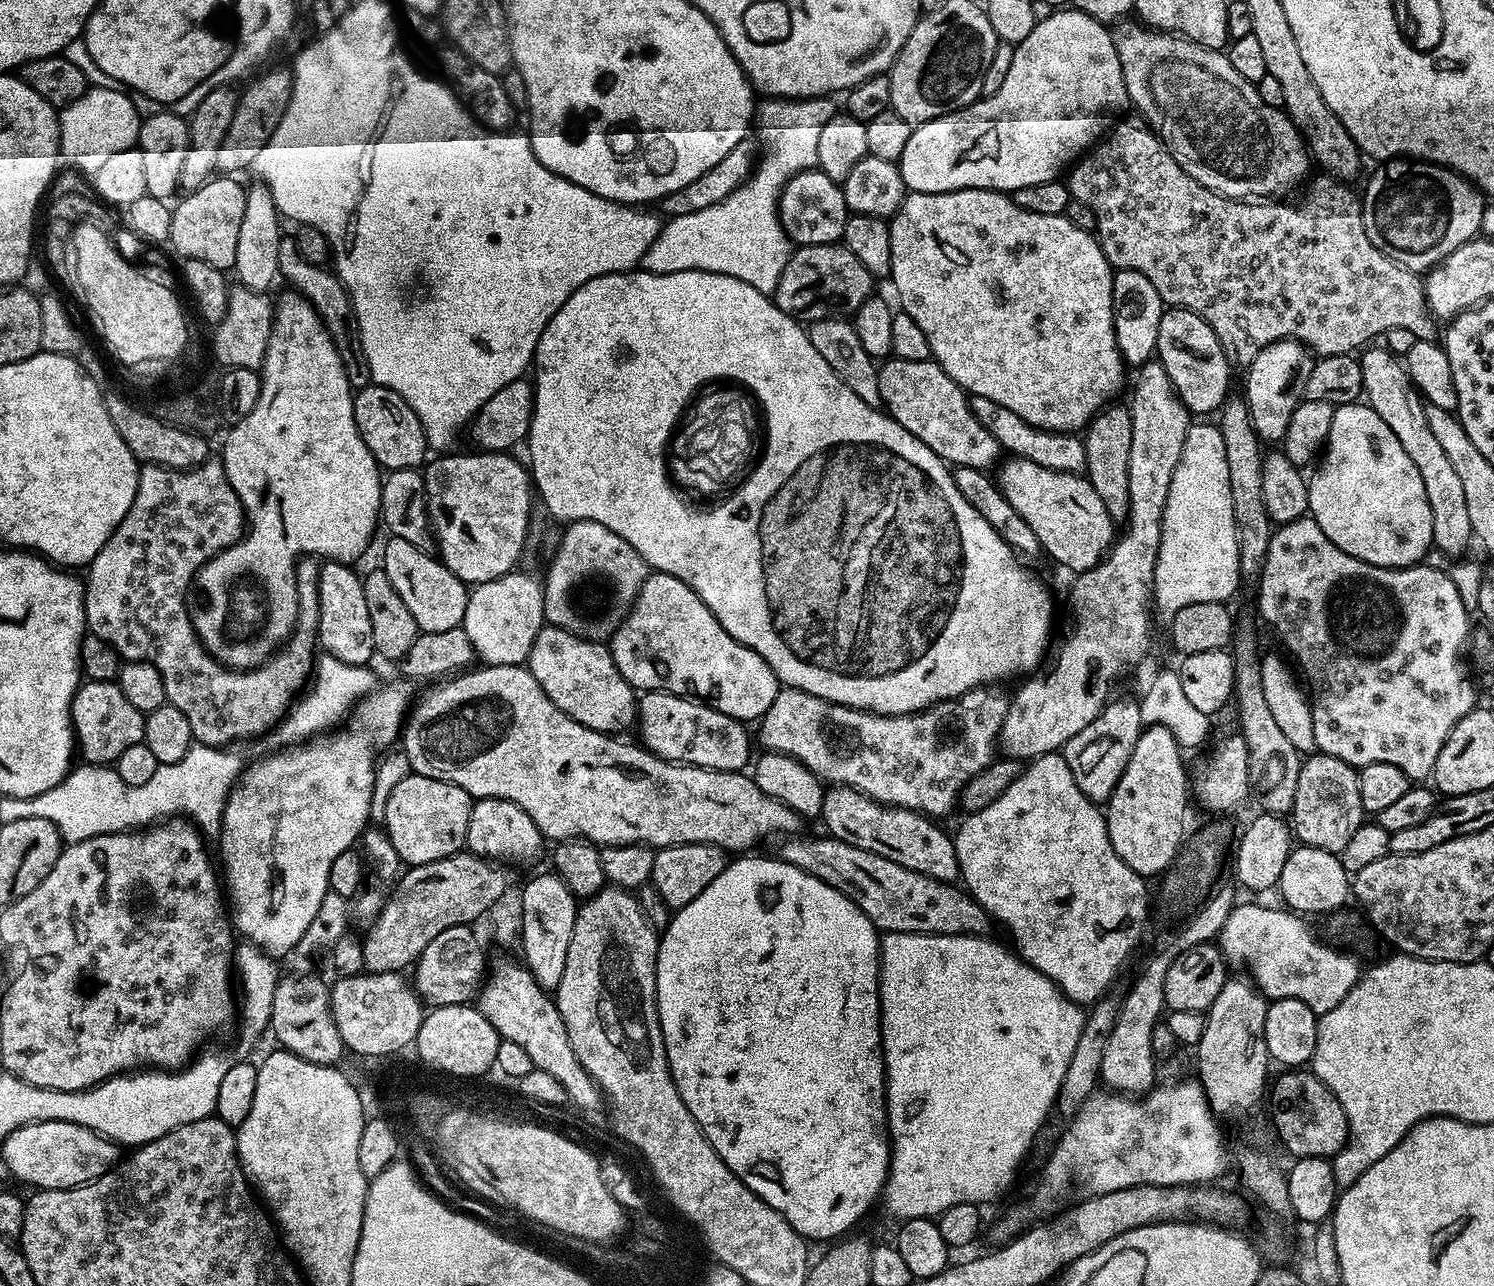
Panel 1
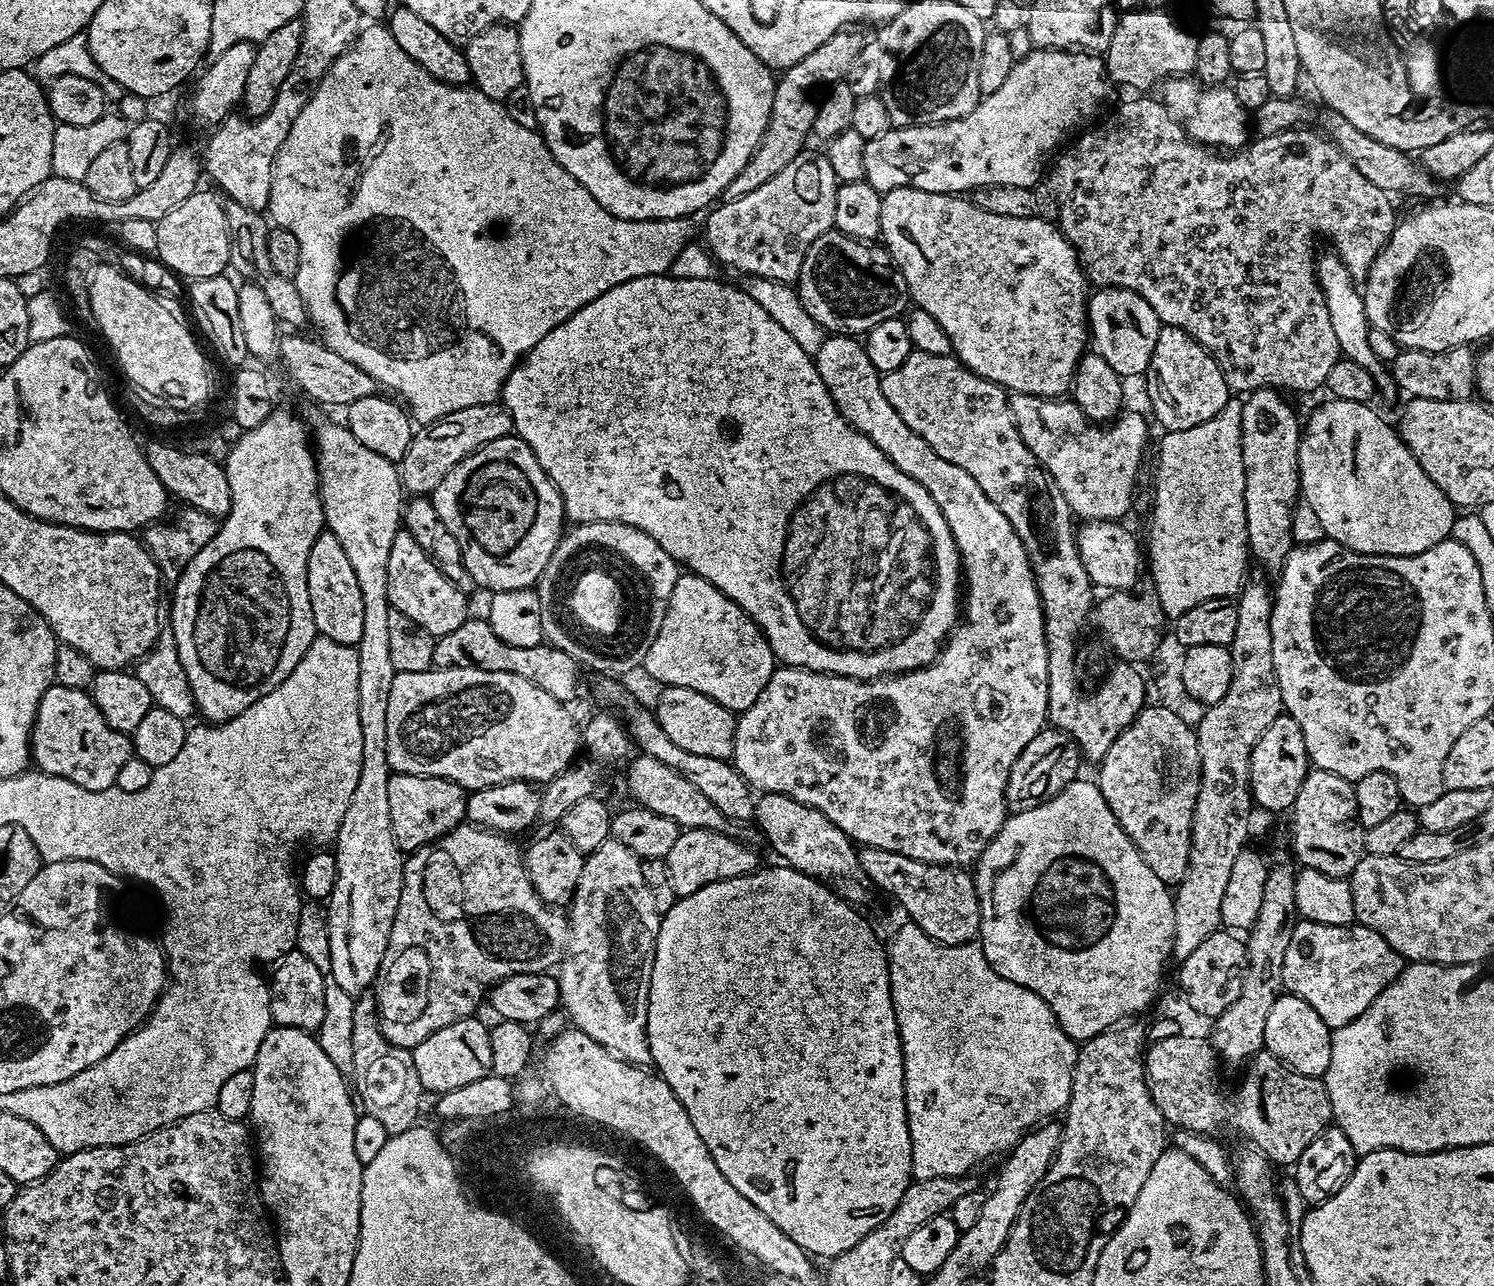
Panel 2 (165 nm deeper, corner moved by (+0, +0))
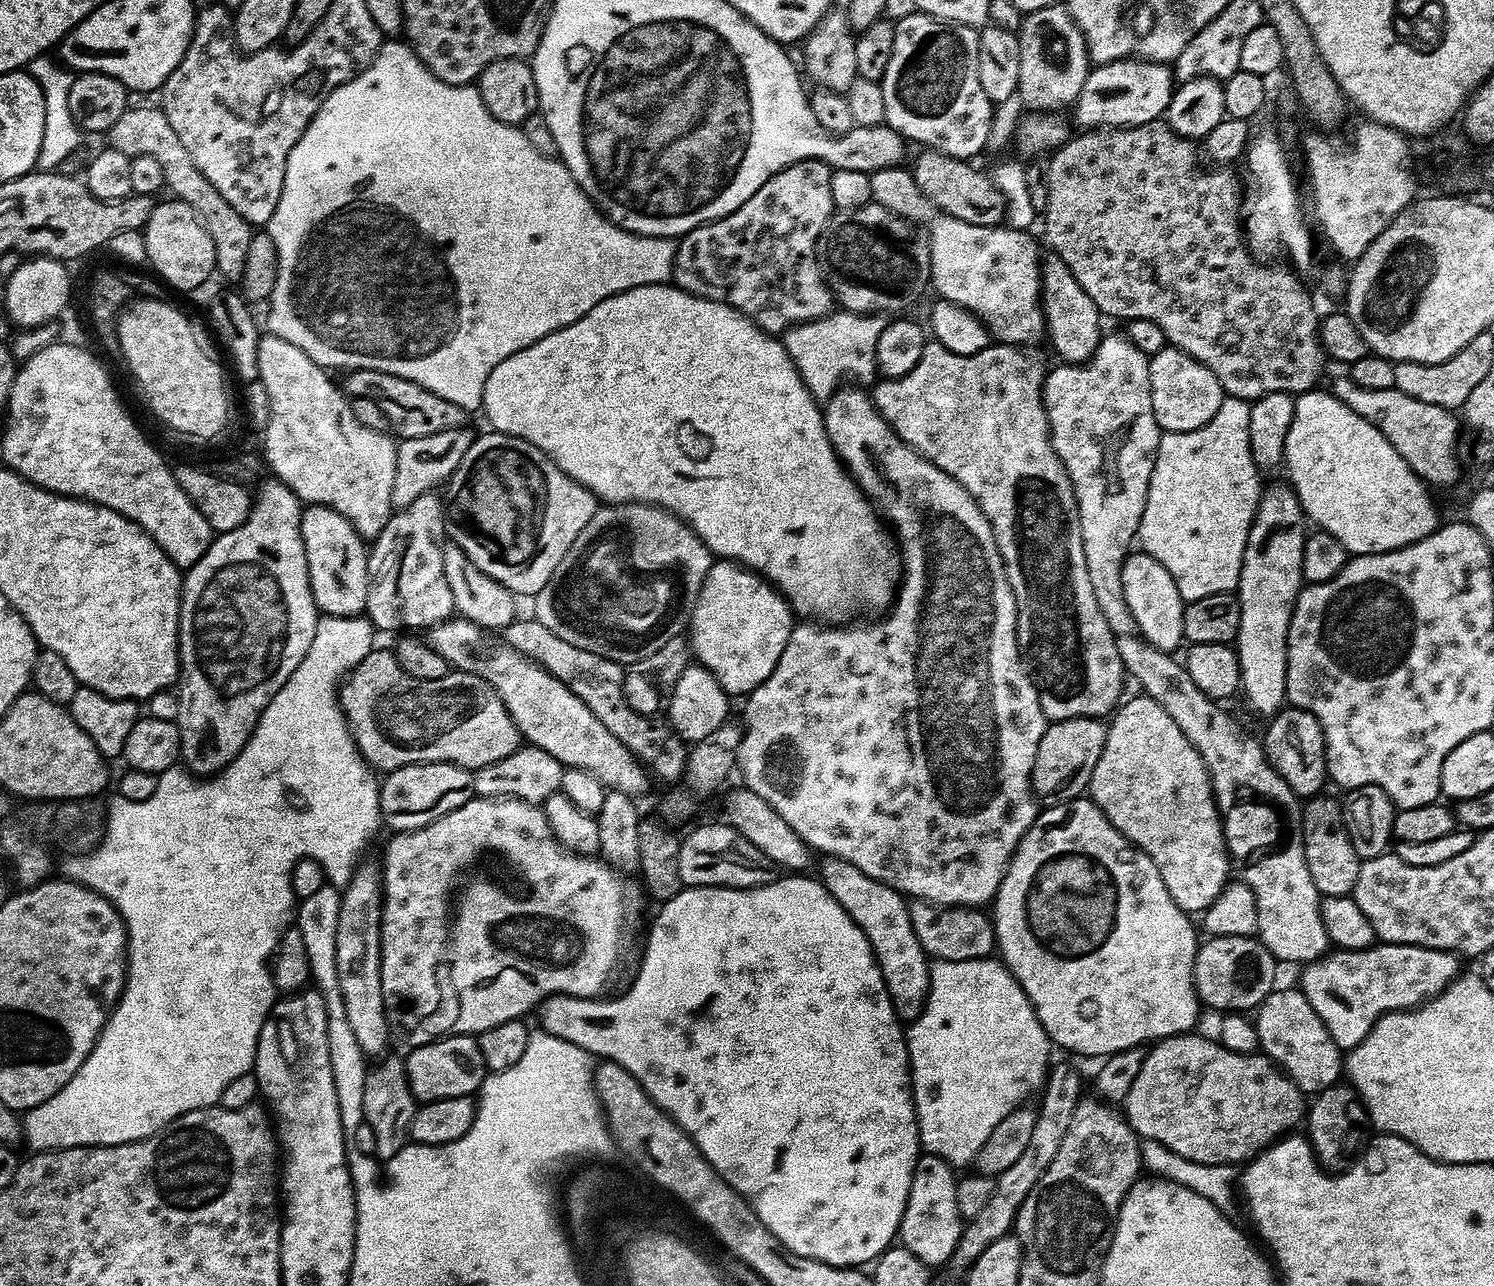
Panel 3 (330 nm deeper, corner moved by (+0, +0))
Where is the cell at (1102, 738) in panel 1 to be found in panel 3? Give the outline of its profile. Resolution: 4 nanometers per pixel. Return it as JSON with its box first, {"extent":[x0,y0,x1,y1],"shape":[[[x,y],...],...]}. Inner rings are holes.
{"extent":[870,342,1126,722],"shape":[[[928,342],[925,343],[922,350],[922,358],[918,358],[918,366],[914,366],[914,370],[910,370],[910,374],[899,376],[896,380],[881,379],[879,381],[881,384],[876,389],[871,389],[870,395],[872,401],[876,403],[876,409],[885,422],[896,431],[898,438],[905,440],[915,452],[925,456],[931,464],[938,466],[950,478],[958,481],[972,495],[974,502],[990,522],[1000,557],[1004,563],[1006,578],[1010,582],[1012,593],[1016,599],[1016,641],[1020,647],[1021,657],[1032,680],[1036,683],[1036,689],[1040,692],[1040,705],[1044,711],[1045,721],[1055,722],[1070,718],[1082,718],[1083,716],[1104,718],[1117,707],[1118,701],[1121,699],[1120,691],[1124,688],[1126,673],[1122,658],[1118,654],[1118,646],[1114,642],[1114,634],[1106,622],[1103,610],[1100,609],[1100,597],[1094,594],[1092,574],[1086,566],[1082,534],[1080,533],[1080,519],[1076,509],[1076,495],[1072,489],[1070,478],[1054,450],[1052,438],[1048,435],[1048,415],[1044,409],[1046,367],[1044,368],[1044,360],[1035,352],[1036,350],[1032,346],[992,342],[978,354],[963,356],[946,350],[946,346],[941,344]]]}

